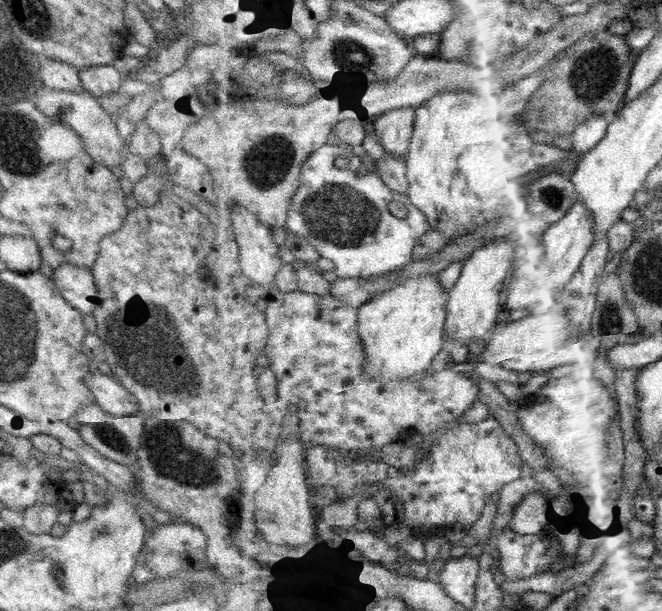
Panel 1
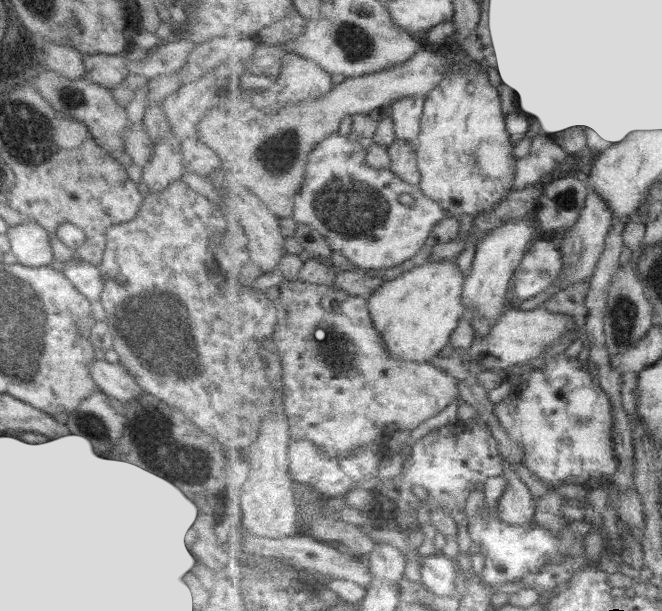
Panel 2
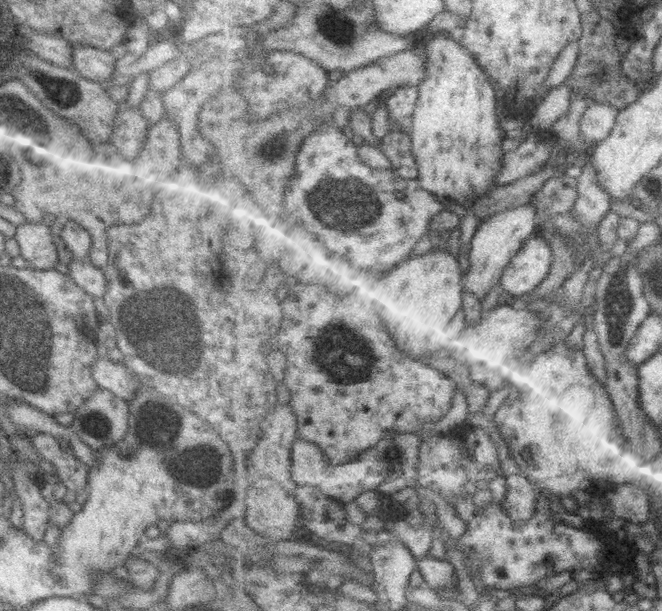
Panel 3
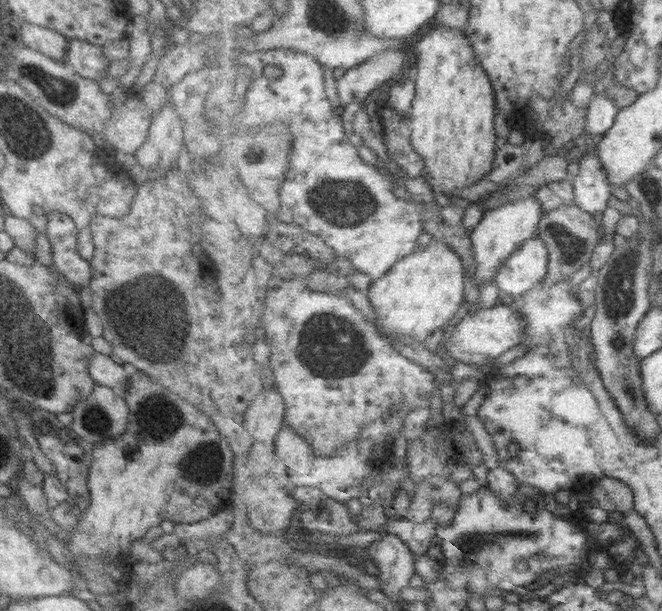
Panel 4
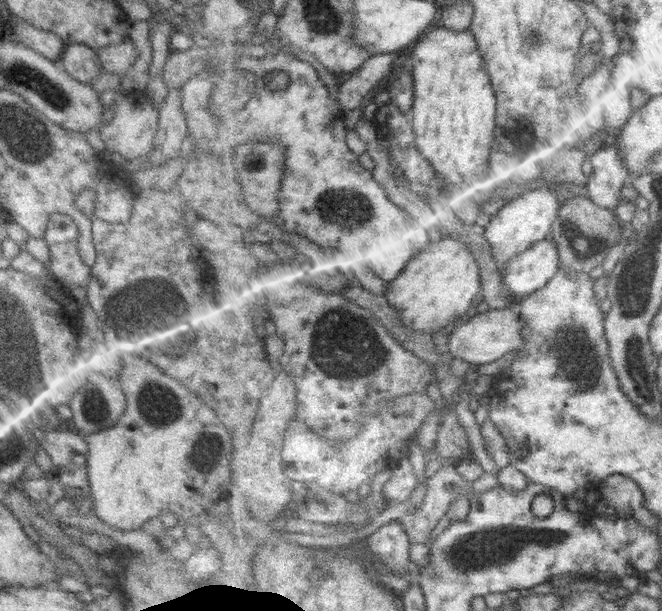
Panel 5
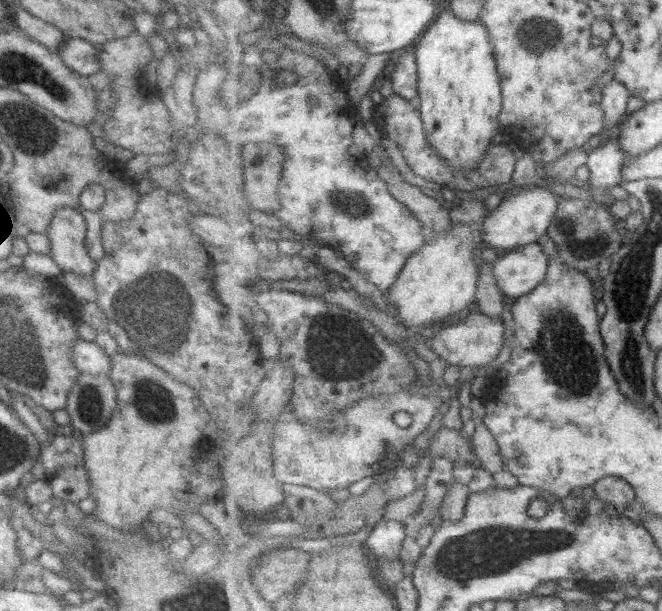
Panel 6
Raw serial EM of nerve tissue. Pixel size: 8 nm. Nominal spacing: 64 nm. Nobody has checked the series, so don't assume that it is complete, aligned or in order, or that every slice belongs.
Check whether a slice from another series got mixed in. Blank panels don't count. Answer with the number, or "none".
none

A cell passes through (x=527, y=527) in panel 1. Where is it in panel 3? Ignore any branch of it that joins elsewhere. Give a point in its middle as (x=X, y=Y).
(x=521, y=498)

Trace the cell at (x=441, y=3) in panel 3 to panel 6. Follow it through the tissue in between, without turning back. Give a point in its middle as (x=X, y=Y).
(x=383, y=21)

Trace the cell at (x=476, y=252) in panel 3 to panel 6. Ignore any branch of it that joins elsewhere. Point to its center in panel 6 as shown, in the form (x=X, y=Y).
(x=523, y=220)

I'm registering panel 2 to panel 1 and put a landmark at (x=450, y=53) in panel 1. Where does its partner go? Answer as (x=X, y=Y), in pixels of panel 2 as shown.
(x=459, y=45)

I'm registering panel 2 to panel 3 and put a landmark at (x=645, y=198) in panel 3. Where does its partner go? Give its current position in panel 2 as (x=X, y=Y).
(x=651, y=201)

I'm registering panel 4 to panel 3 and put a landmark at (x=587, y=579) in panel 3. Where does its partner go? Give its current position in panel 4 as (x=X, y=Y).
(x=574, y=573)

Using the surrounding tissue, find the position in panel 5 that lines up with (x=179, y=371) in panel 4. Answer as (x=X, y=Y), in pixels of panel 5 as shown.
(x=192, y=371)

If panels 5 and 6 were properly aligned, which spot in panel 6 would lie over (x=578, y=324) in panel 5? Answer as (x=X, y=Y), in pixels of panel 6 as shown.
(x=572, y=327)

